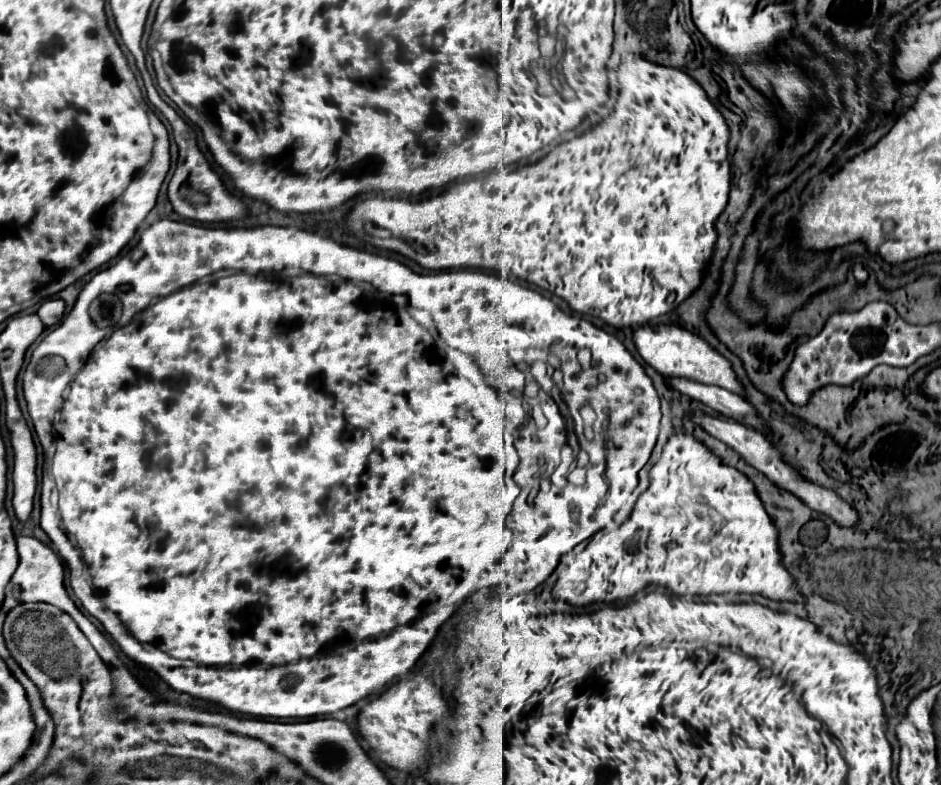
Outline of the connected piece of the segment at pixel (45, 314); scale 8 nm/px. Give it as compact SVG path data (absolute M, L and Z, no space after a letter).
M54 298L54 300L46 300L40 310L38 310L38 316L40 320L46 324L46 326L52 326L56 322L60 322L64 318L64 310L66 310L66 304L64 300L60 298Z

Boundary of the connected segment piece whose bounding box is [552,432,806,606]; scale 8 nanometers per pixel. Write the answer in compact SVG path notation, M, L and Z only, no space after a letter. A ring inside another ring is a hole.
M674 432L660 458L652 464L650 468L650 486L640 494L632 514L628 516L628 520L614 532L604 532L604 534L596 534L592 538L592 542L574 558L574 564L570 570L566 570L554 584L554 598L556 600L562 600L570 606L588 606L588 604L594 604L594 602L618 602L618 600L624 600L624 598L632 598L636 596L640 590L644 590L648 584L658 584L658 586L664 586L668 588L672 594L676 596L710 596L710 594L728 594L728 592L734 592L734 594L760 594L762 598L768 598L768 600L776 600L776 602L794 602L794 604L800 604L800 606L806 606L806 598L802 596L802 592L798 590L798 582L796 578L788 572L788 568L784 566L784 556L780 552L780 546L778 546L778 526L774 524L774 520L766 514L764 510L764 504L752 484L752 480L748 476L744 476L740 470L728 466L722 462L720 456L716 456L708 446L704 446L700 440L696 440L692 434L688 432Z

